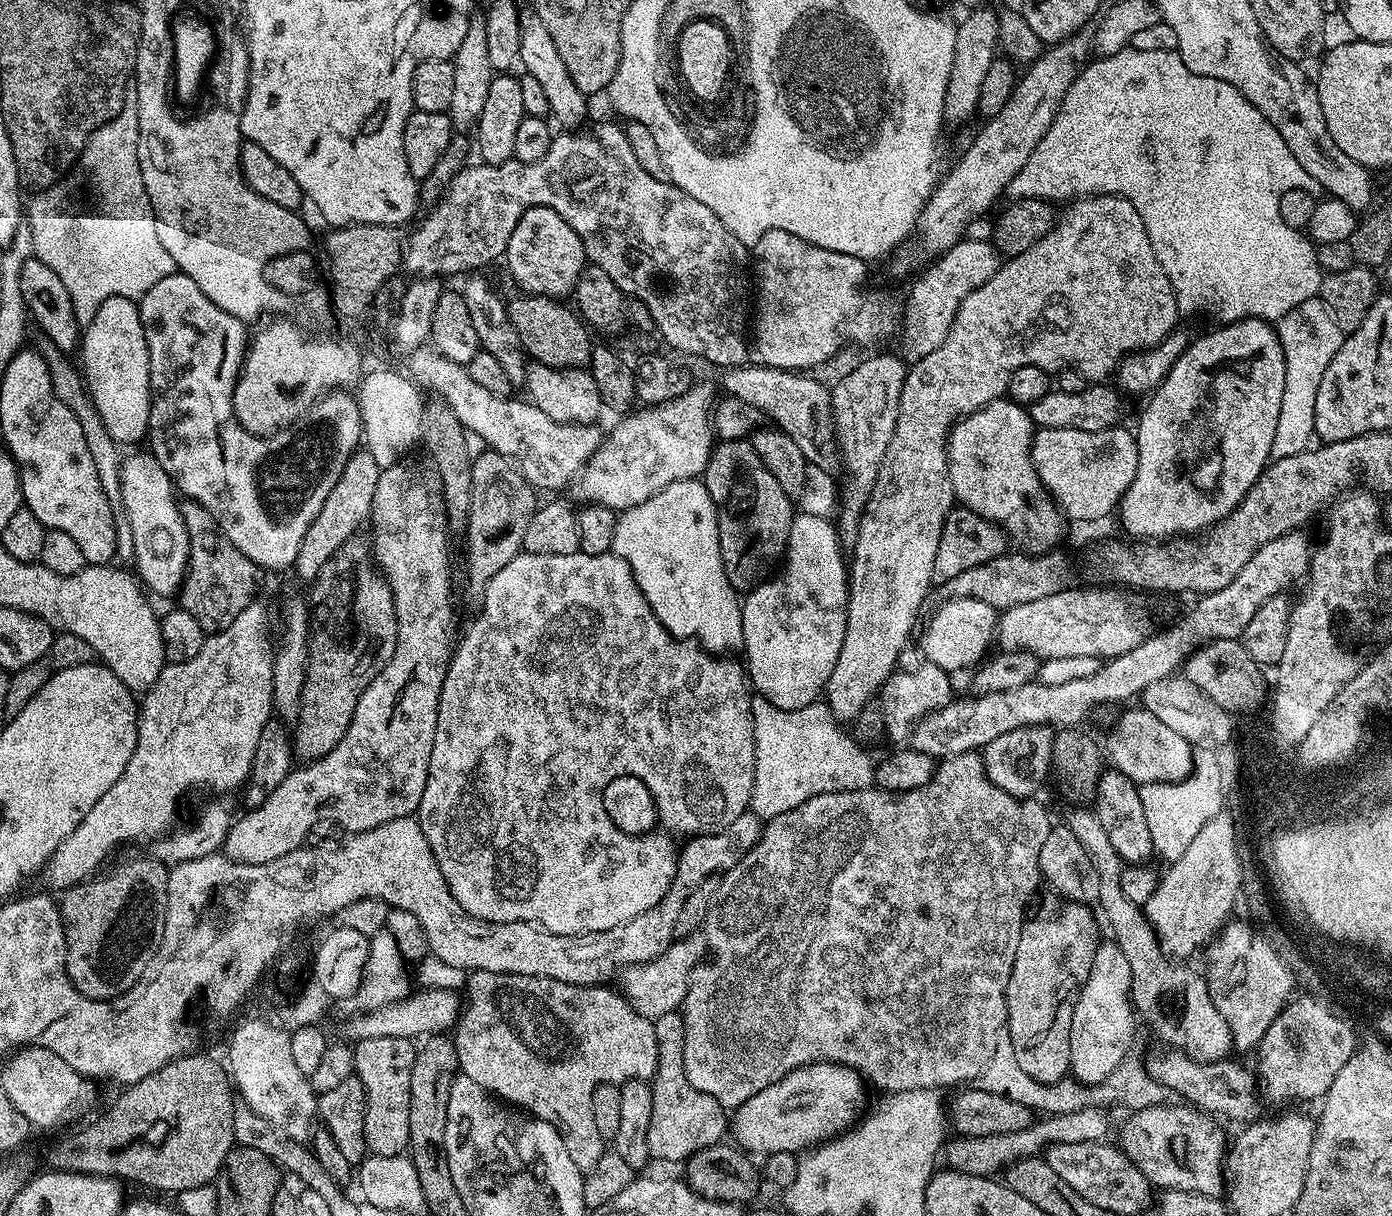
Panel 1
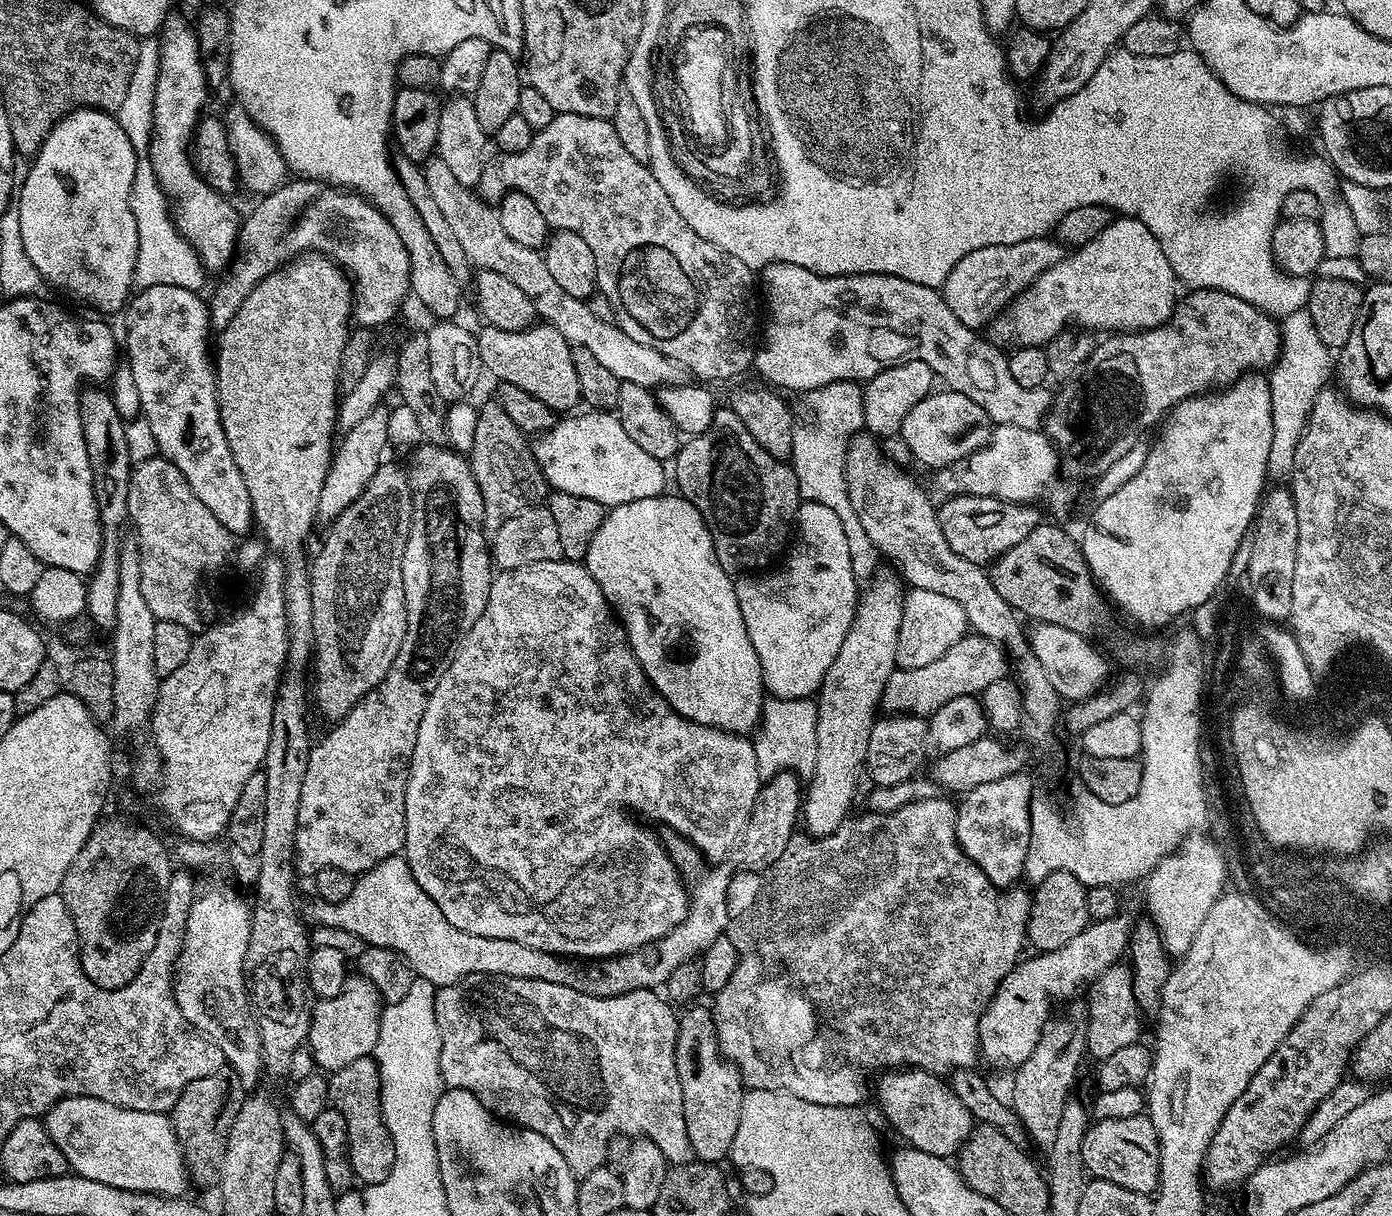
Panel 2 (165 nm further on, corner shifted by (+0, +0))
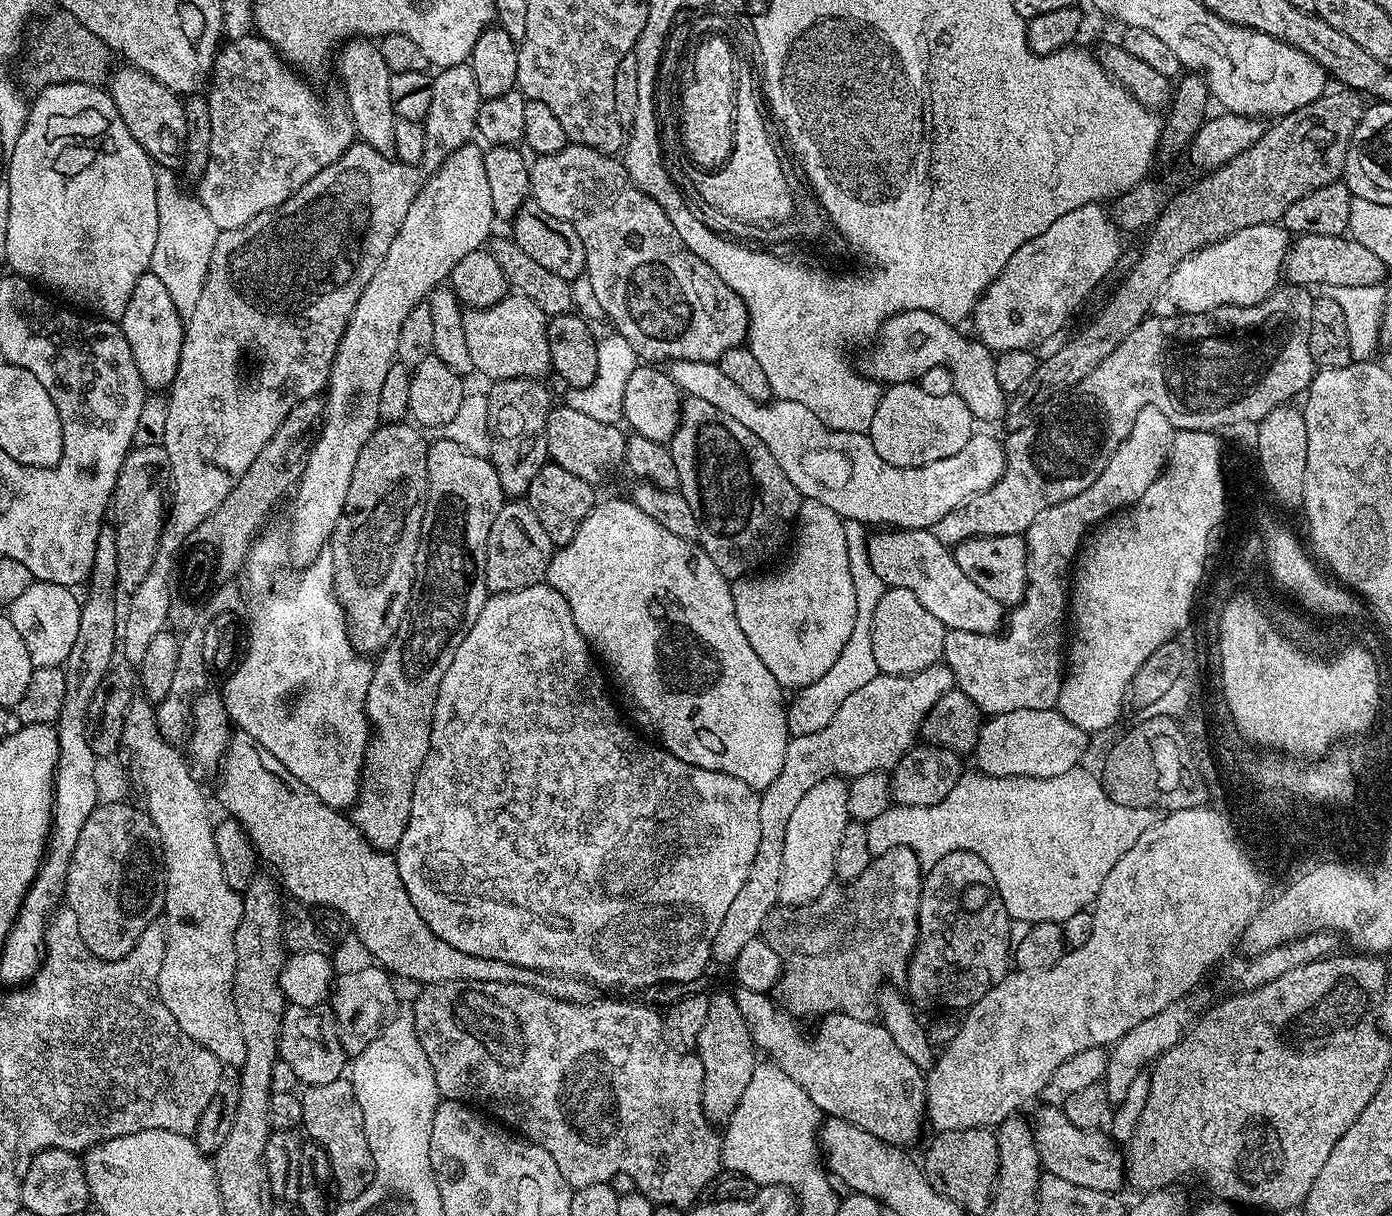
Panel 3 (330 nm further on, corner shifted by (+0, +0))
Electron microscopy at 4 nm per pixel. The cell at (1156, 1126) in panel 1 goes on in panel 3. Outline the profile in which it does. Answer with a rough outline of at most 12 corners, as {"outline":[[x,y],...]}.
{"outline":[[1059,1107],[1031,1126],[1047,1175],[1116,1194],[1125,1157]]}

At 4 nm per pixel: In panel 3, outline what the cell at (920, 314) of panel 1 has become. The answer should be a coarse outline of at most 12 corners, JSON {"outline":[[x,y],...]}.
{"outline":[[1078,206],[976,301],[993,354],[1039,349],[1116,268],[1122,233]]}

